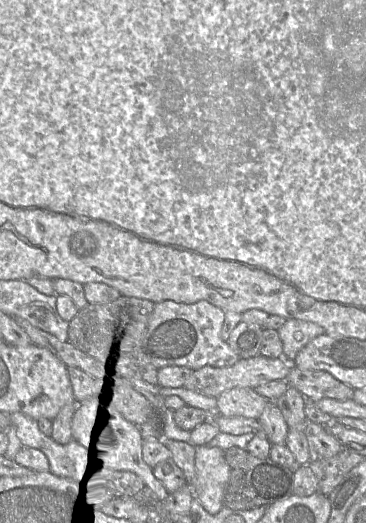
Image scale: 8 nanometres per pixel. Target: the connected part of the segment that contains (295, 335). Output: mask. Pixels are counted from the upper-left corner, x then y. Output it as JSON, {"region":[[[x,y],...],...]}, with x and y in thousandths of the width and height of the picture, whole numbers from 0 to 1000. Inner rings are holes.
{"region":[[[784,610],[757,633],[773,660],[773,685],[792,696],[831,662],[888,637],[866,618],[820,610]]]}

